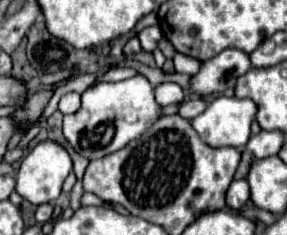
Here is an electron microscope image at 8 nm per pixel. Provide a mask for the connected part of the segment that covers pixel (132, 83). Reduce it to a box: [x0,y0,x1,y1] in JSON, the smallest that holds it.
[63,75,161,159]

